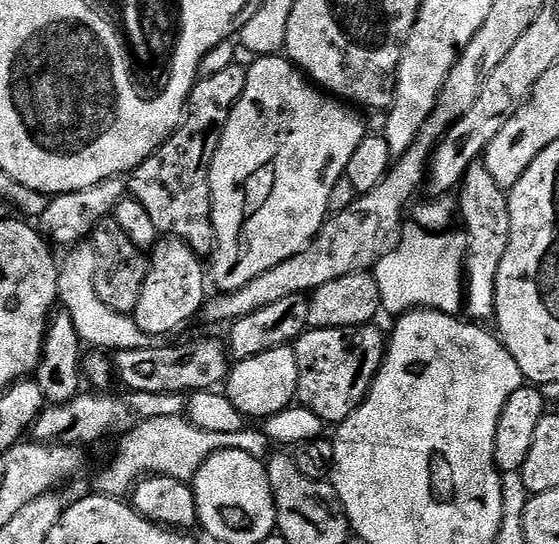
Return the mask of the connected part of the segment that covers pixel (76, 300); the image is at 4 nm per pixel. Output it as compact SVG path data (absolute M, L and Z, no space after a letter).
M76 244L68 248L66 253L67 258L62 258L59 266L58 304L72 317L73 325L82 344L95 351L133 351L134 349L152 348L153 338L145 331L141 331L141 327L137 327L134 316L118 313L105 307L105 303L101 303L95 286L97 255L94 245Z

